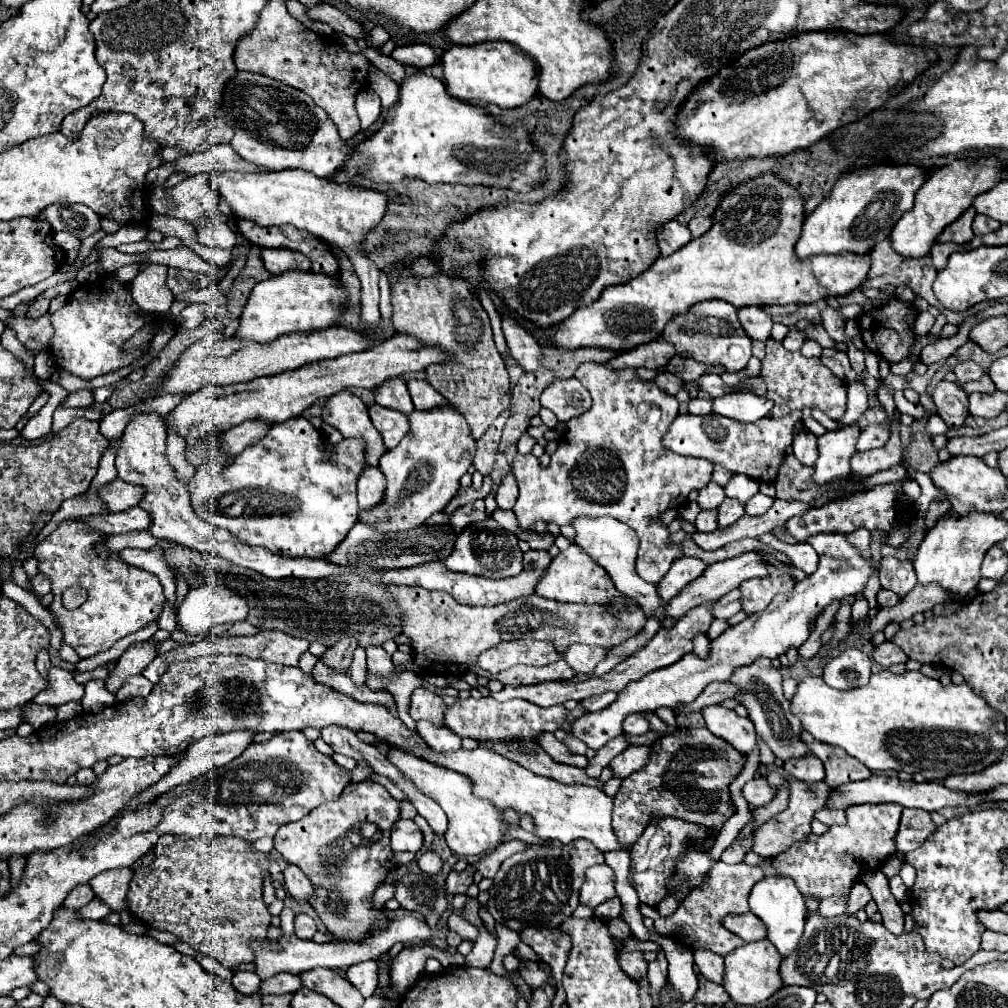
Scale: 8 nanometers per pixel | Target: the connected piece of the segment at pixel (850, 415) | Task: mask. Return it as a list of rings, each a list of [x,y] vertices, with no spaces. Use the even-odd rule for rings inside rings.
[[[850,382],[847,384],[847,401],[848,410],[846,414],[842,416],[842,420],[838,420],[840,426],[848,426],[848,424],[854,424],[860,414],[868,408],[868,398],[866,398],[866,390],[862,384],[858,382]]]

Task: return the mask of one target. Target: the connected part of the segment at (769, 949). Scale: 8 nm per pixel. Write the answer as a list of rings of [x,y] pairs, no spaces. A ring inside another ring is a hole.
[[[768,940],[744,944],[730,952],[724,960],[724,990],[736,1004],[758,1004],[762,1000],[768,1000],[774,992],[778,992],[778,988],[782,988],[782,978],[778,972],[782,956],[778,956],[778,950]]]

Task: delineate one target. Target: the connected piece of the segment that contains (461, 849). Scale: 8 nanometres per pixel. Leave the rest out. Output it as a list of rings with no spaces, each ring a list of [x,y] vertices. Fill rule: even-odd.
[[[390,748],[386,752],[386,758],[402,772],[402,776],[406,776],[406,780],[410,780],[412,784],[416,784],[416,788],[428,796],[430,800],[434,800],[448,816],[450,826],[448,832],[444,834],[448,846],[452,848],[452,852],[456,852],[458,856],[480,856],[496,846],[500,846],[504,842],[504,834],[510,828],[518,828],[518,816],[514,810],[506,810],[500,812],[498,808],[494,808],[488,800],[480,800],[472,794],[472,784],[466,776],[446,770],[442,766],[430,764],[426,760],[420,760],[412,754],[400,752],[396,748]],[[500,818],[506,818],[508,824],[500,822]]]

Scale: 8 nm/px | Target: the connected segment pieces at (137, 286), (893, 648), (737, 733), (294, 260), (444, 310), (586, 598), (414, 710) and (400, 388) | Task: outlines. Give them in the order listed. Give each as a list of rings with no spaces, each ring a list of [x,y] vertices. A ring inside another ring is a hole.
[[[142,264],[140,274],[132,282],[132,296],[144,312],[166,314],[174,302],[174,294],[166,286],[166,266]]]
[[[882,642],[882,644],[878,644],[876,648],[874,648],[874,654],[872,654],[872,658],[874,658],[874,662],[878,662],[882,668],[888,668],[888,666],[892,666],[892,664],[904,664],[908,658],[906,658],[906,654],[896,646],[896,644],[892,644],[892,642]]]
[[[720,704],[702,708],[702,716],[706,720],[706,728],[718,738],[730,742],[738,752],[748,754],[756,746],[756,732],[750,718],[742,718]]]
[[[262,248],[262,260],[264,266],[270,274],[282,274],[288,270],[310,270],[310,260],[302,256],[300,252],[290,252],[290,250],[274,250],[274,248]]]
[[[392,270],[390,274],[390,290],[392,290],[392,322],[394,328],[400,334],[412,334],[416,336],[422,344],[434,346],[438,344],[442,350],[446,350],[452,360],[448,364],[440,366],[428,366],[426,368],[426,380],[450,402],[462,416],[466,418],[472,436],[478,440],[488,426],[510,406],[510,378],[506,372],[506,366],[502,362],[500,352],[494,346],[492,340],[492,330],[490,330],[490,320],[488,314],[484,312],[478,296],[470,288],[468,280],[462,280],[458,276],[446,276],[444,272],[438,272],[434,276],[412,276],[412,278],[402,278],[400,270]]]
[[[572,544],[564,552],[560,552],[560,556],[556,556],[550,562],[544,578],[536,586],[536,594],[556,600],[556,602],[582,602],[582,604],[602,604],[602,606],[606,606],[614,596],[616,598],[622,596],[614,588],[606,570],[602,566],[594,564],[594,560],[590,560],[590,556],[586,556],[586,552],[582,552],[576,544]]]
[[[416,688],[412,692],[412,706],[410,706],[410,716],[414,720],[428,720],[432,724],[442,726],[446,712],[446,704],[442,698],[428,688]]]
[[[392,378],[392,380],[386,380],[382,386],[378,386],[376,402],[386,408],[396,408],[404,414],[410,414],[414,410],[406,382],[402,378]]]

